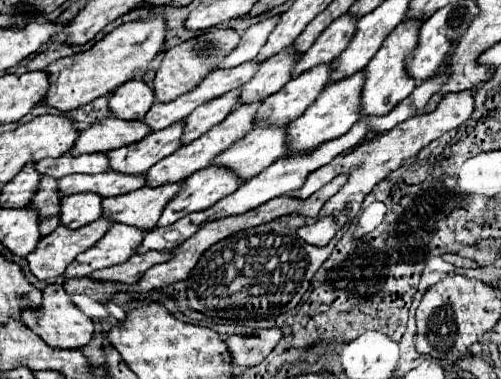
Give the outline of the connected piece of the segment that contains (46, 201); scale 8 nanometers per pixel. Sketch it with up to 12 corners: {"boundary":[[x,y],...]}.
{"boundary":[[44,174],[30,208],[42,214],[42,236],[58,226],[62,194]]}

